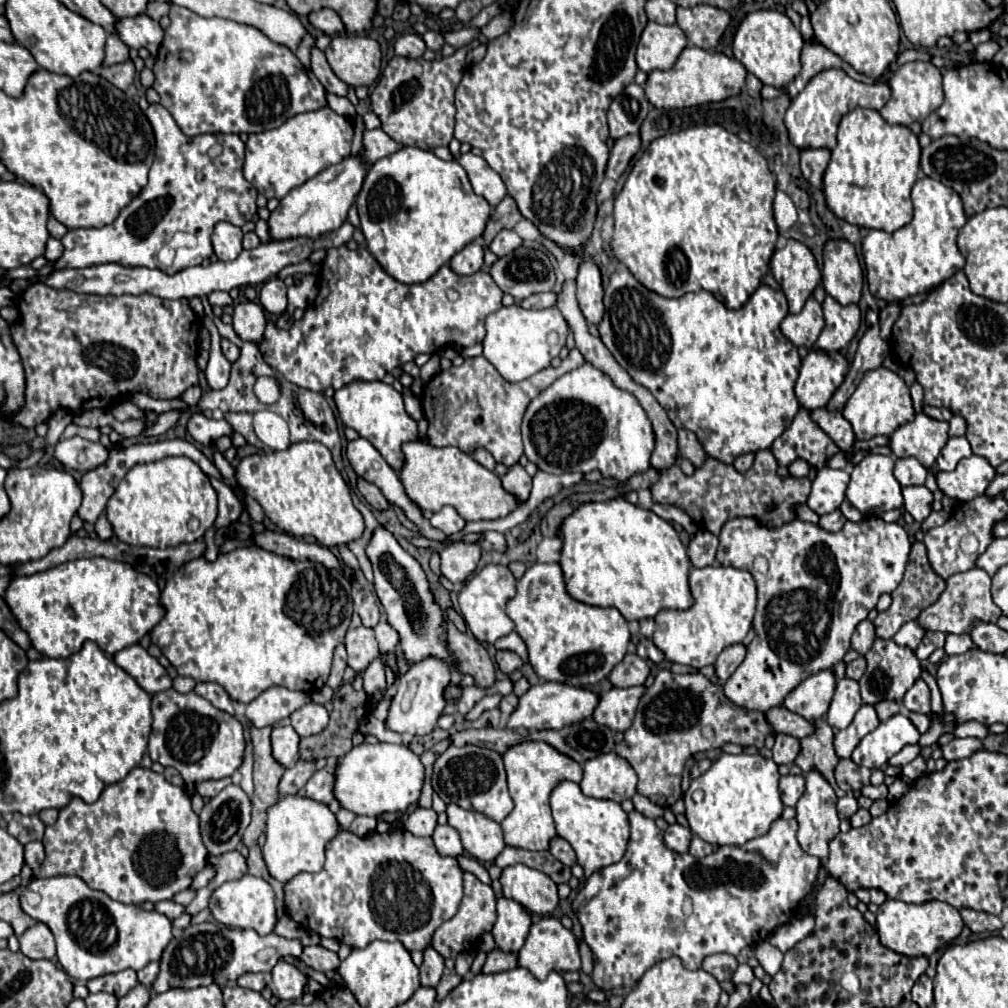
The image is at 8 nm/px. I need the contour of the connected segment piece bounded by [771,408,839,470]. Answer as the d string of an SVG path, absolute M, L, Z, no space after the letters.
M799 408L791 426L787 426L787 430L773 442L771 452L779 466L791 466L795 460L805 460L819 470L839 452L839 446L815 426L807 408Z

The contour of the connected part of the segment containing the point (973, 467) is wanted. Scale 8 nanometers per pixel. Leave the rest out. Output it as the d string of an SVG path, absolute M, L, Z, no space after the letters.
M983 456L963 458L953 472L937 472L937 484L943 494L955 500L973 500L981 496L997 476L997 470Z

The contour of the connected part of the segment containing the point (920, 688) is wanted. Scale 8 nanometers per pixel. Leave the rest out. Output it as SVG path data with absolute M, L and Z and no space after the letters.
M919 678L905 694L903 698L903 708L909 712L919 712L919 714L929 714L929 686L925 684L923 678Z

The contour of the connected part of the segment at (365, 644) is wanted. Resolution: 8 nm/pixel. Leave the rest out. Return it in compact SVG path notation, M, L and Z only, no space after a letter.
M359 626L359 628L351 628L347 632L345 638L345 646L347 646L347 664L361 674L377 656L379 656L379 648L377 648L377 640L371 628L367 626Z

